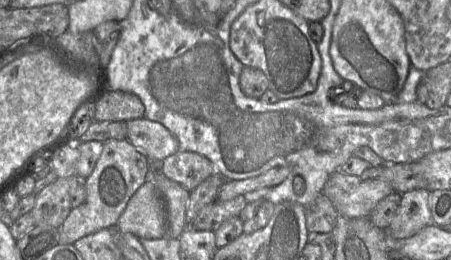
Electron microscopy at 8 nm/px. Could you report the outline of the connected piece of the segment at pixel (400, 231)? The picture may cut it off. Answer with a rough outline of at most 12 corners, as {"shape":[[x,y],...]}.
{"shape":[[429,193],[402,194],[389,226],[392,237],[409,238],[433,225]]}

